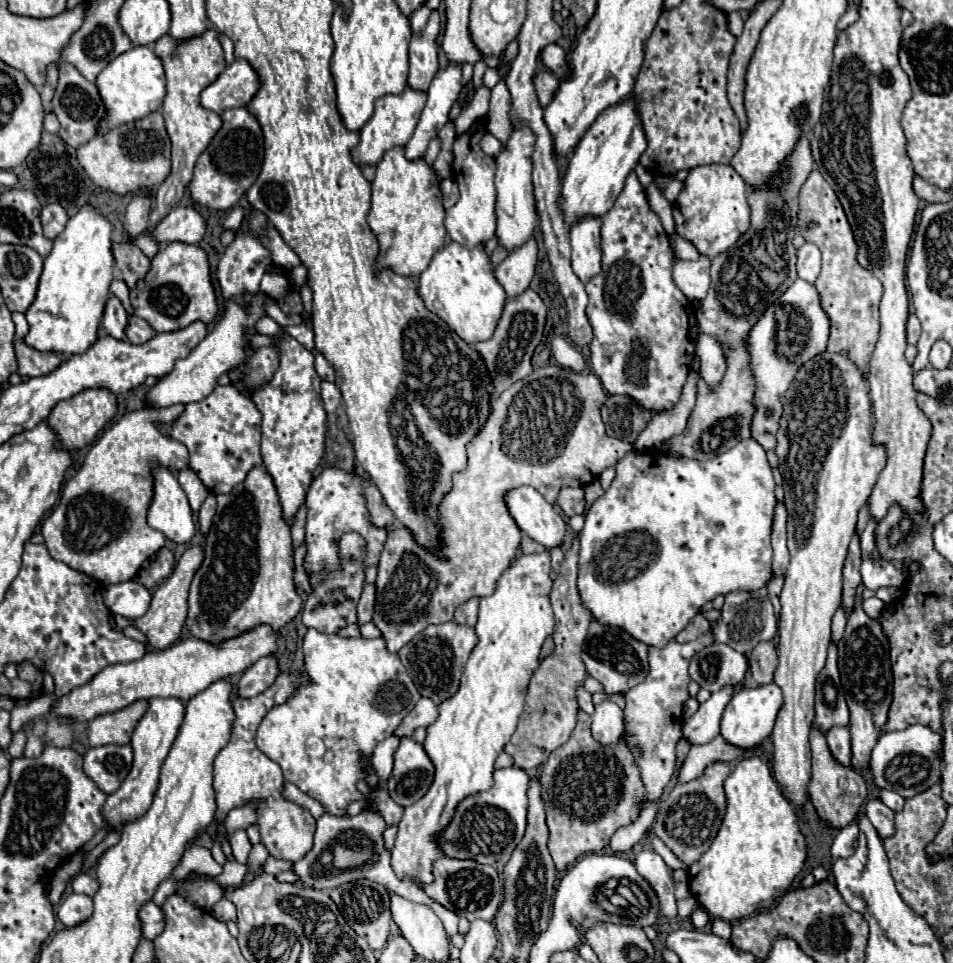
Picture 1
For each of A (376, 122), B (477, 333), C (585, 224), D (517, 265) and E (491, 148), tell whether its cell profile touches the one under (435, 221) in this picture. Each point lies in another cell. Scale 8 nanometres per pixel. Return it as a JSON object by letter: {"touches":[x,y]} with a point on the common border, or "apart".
{"A":{"touches":[388,149]},"B":{"touches":[431,259]},"C":"apart","D":"apart","E":"apart"}

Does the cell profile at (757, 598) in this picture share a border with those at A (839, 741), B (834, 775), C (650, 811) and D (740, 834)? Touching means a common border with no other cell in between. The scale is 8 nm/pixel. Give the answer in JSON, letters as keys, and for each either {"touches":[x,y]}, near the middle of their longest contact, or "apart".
{"A":"apart","B":"apart","C":"apart","D":"apart"}

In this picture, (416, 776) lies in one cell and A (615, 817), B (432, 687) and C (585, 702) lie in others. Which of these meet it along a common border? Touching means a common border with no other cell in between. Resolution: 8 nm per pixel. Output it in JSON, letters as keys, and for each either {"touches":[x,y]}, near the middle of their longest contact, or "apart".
{"A":"apart","B":"apart","C":"apart"}

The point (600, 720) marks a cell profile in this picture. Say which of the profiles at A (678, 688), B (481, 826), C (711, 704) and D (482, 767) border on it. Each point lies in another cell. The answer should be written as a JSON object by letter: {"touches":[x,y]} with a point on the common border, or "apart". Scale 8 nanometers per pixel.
{"A":{"touches":[624,720]},"B":"apart","C":"apart","D":"apart"}

